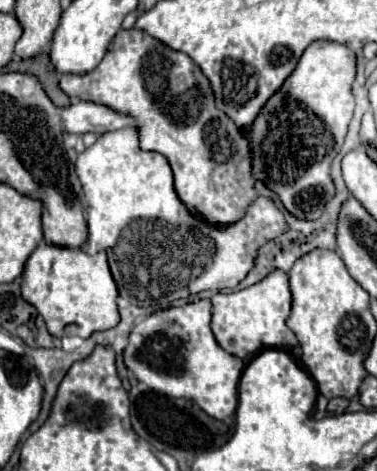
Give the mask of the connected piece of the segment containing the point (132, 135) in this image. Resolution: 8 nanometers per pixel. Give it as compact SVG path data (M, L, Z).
M137 126L99 136L93 146L79 154L75 170L87 198L89 242L83 250L97 254L103 246L109 256L111 274L119 286L119 296L135 306L153 306L153 300L157 304L169 304L177 298L187 298L203 290L235 288L255 266L259 248L289 230L283 212L271 198L265 196L257 196L245 214L231 224L213 224L191 212L177 196L169 160L159 152L143 152L139 148Z

